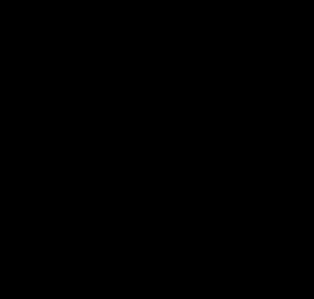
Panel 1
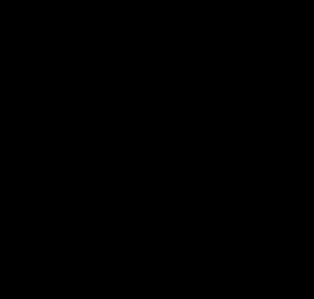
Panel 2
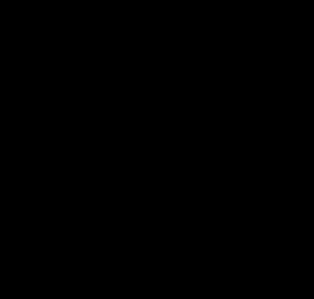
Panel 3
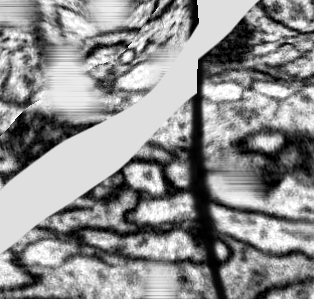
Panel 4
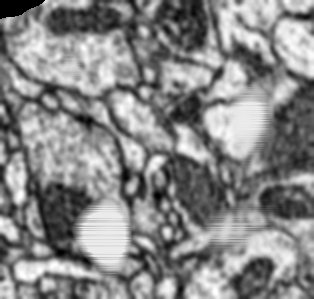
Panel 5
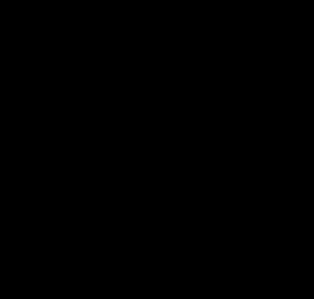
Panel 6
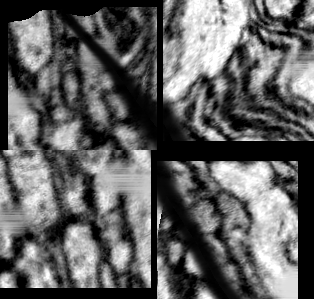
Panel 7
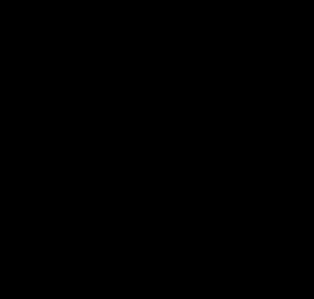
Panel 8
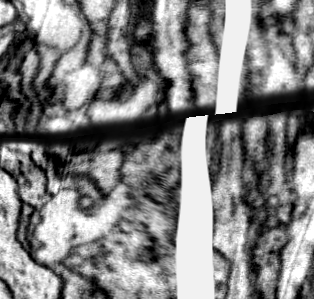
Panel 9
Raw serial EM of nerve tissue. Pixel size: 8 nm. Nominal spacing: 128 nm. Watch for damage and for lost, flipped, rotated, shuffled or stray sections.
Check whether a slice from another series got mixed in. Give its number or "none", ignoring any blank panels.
5

